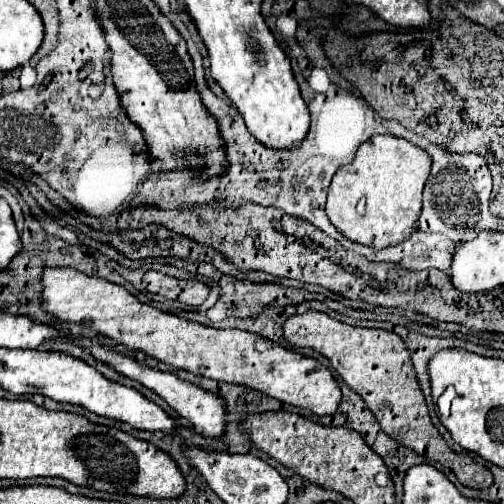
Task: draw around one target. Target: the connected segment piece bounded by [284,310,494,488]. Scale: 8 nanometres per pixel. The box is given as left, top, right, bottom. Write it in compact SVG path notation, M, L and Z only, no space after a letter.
M316 310L288 318L284 324L284 334L294 348L314 348L326 356L342 380L362 396L366 406L380 422L380 428L390 438L402 446L408 446L416 454L450 468L468 488L490 488L490 484L494 484L494 476L486 466L474 462L470 456L458 456L434 428L424 394L418 388L418 378L414 376L414 366L410 364L410 354L406 352L406 344L402 344L398 334L376 328L348 326Z

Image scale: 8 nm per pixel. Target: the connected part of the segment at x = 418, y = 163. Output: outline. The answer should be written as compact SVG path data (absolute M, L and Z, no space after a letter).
M376 136L364 142L352 164L340 168L330 184L326 214L348 240L382 250L410 238L422 212L422 190L430 174L430 156L396 136Z

